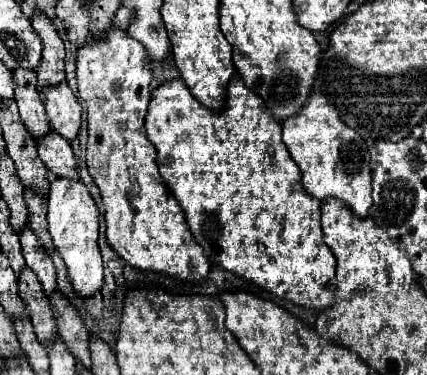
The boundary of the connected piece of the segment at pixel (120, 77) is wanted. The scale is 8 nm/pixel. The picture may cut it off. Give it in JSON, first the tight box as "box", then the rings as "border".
{"box":[77,27,211,283],"border":[[[117,27],[107,33],[107,39],[89,39],[87,45],[77,51],[77,85],[79,97],[87,107],[89,123],[87,167],[103,197],[107,219],[107,243],[123,261],[127,261],[135,269],[177,277],[179,281],[203,283],[211,271],[211,263],[205,257],[201,245],[193,239],[185,215],[179,203],[175,201],[173,193],[165,187],[155,163],[155,145],[145,137],[145,115],[151,97],[149,83],[151,65],[145,49]]]}

